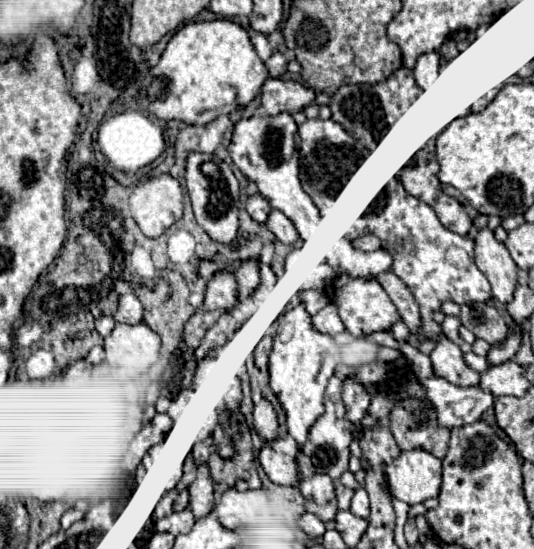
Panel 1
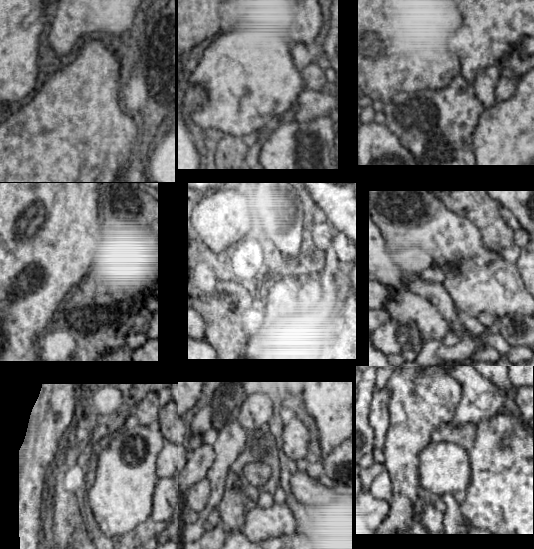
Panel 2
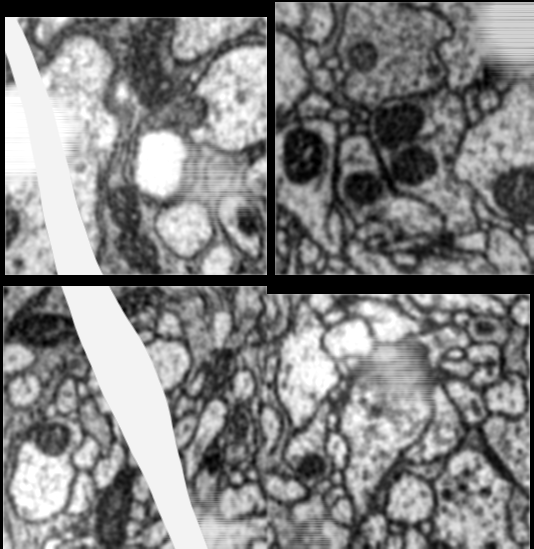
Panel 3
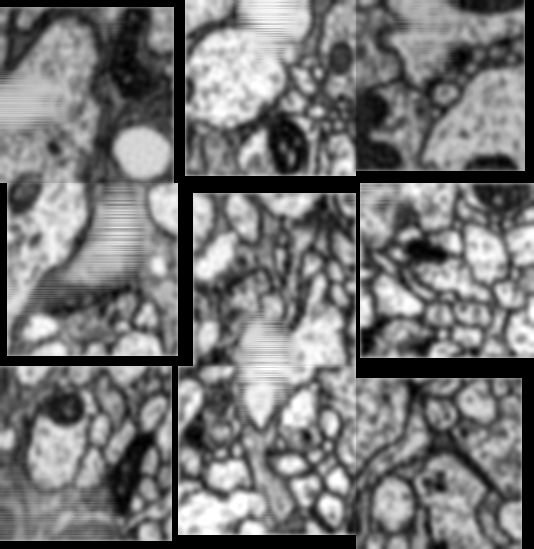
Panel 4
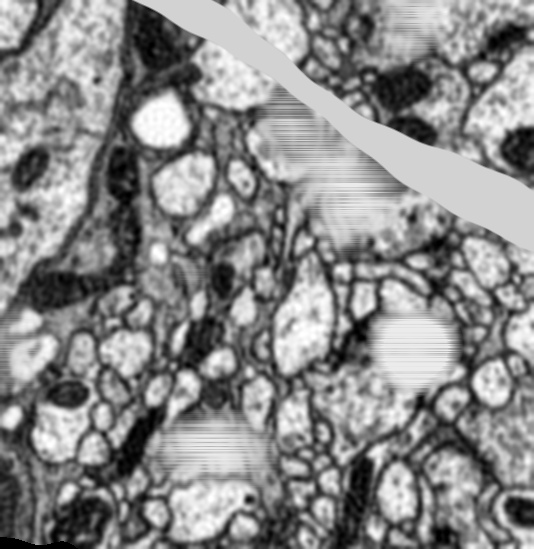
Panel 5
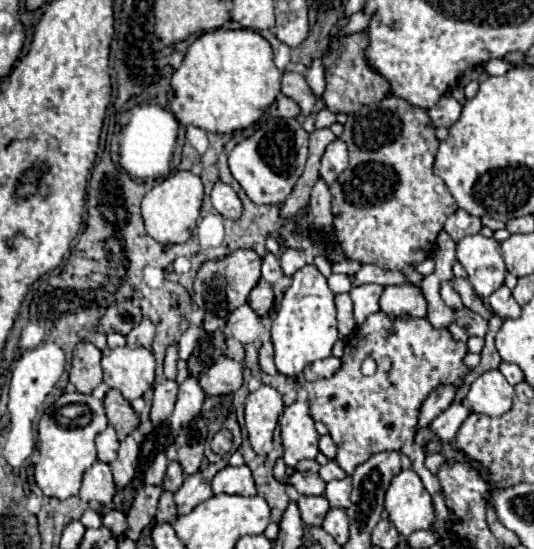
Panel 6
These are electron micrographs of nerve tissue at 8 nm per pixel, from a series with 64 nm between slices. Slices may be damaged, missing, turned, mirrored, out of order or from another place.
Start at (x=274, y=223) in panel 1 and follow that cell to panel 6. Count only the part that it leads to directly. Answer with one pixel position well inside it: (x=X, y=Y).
(x=292, y=260)

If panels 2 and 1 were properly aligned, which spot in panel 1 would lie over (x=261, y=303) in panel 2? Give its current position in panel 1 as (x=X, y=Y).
(x=198, y=286)

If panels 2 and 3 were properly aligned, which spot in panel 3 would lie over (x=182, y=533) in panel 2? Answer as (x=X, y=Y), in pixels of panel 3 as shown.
(x=124, y=525)

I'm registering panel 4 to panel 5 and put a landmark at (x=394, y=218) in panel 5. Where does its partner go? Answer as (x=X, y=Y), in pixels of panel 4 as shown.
(x=391, y=214)

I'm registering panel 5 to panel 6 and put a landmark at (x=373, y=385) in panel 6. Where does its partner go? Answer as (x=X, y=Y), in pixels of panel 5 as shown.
(x=371, y=377)

